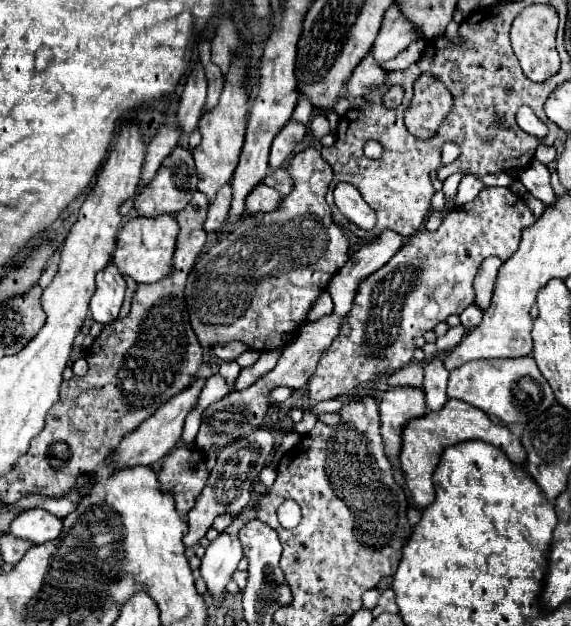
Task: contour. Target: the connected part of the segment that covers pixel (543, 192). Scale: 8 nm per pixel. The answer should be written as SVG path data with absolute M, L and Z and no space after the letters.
M533 159L533 161L521 171L519 181L527 187L527 191L529 191L533 197L541 199L545 205L551 205L551 203L555 201L555 193L553 193L551 185L549 185L549 169L547 169L543 163L539 163L539 161Z

